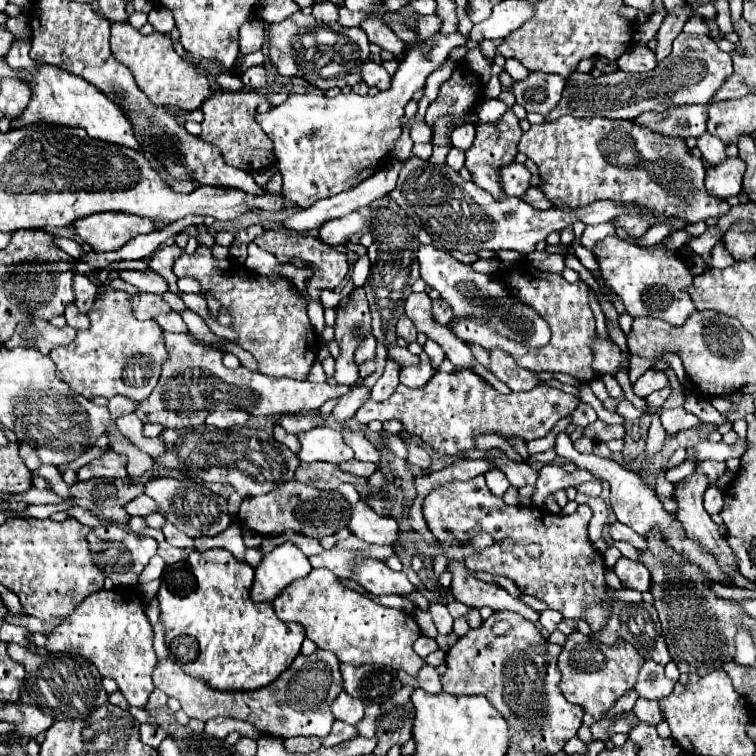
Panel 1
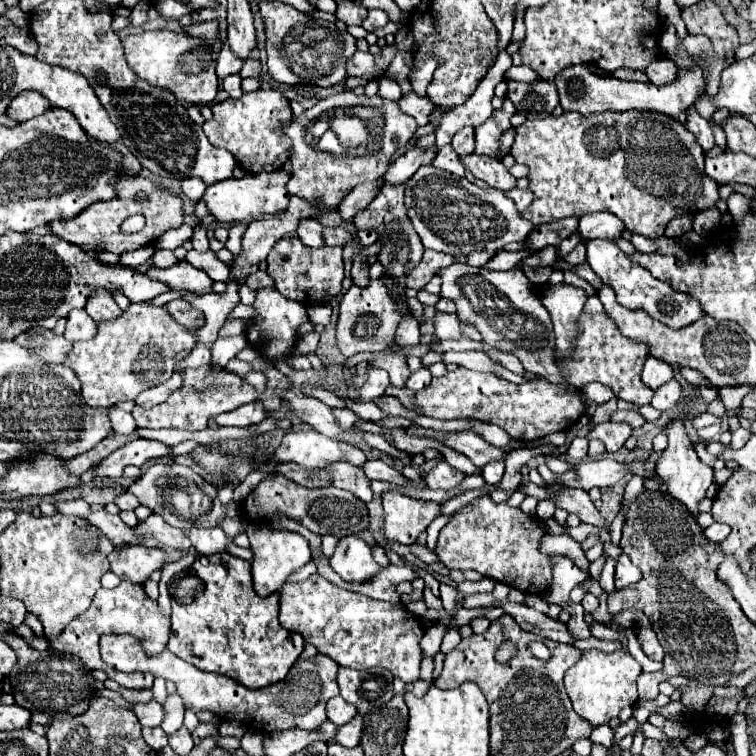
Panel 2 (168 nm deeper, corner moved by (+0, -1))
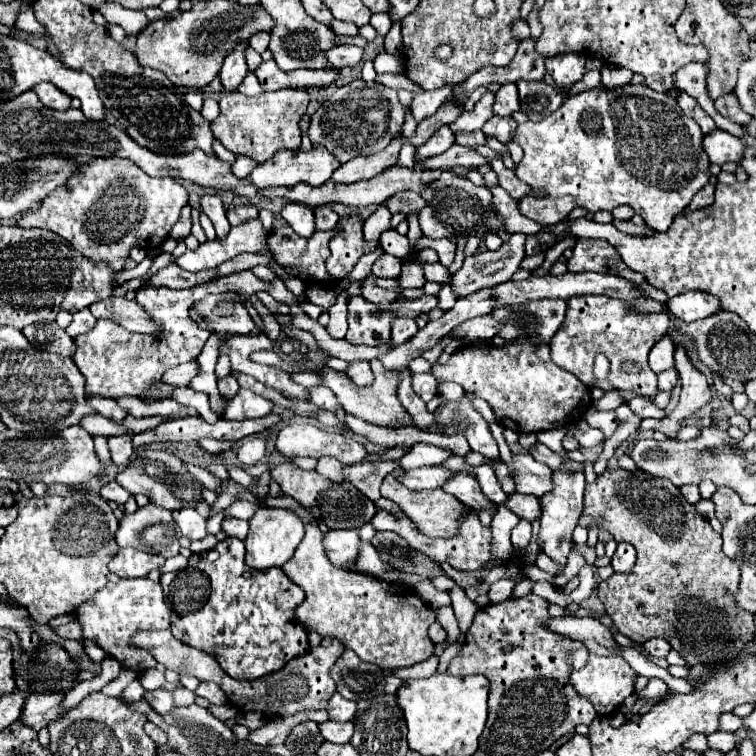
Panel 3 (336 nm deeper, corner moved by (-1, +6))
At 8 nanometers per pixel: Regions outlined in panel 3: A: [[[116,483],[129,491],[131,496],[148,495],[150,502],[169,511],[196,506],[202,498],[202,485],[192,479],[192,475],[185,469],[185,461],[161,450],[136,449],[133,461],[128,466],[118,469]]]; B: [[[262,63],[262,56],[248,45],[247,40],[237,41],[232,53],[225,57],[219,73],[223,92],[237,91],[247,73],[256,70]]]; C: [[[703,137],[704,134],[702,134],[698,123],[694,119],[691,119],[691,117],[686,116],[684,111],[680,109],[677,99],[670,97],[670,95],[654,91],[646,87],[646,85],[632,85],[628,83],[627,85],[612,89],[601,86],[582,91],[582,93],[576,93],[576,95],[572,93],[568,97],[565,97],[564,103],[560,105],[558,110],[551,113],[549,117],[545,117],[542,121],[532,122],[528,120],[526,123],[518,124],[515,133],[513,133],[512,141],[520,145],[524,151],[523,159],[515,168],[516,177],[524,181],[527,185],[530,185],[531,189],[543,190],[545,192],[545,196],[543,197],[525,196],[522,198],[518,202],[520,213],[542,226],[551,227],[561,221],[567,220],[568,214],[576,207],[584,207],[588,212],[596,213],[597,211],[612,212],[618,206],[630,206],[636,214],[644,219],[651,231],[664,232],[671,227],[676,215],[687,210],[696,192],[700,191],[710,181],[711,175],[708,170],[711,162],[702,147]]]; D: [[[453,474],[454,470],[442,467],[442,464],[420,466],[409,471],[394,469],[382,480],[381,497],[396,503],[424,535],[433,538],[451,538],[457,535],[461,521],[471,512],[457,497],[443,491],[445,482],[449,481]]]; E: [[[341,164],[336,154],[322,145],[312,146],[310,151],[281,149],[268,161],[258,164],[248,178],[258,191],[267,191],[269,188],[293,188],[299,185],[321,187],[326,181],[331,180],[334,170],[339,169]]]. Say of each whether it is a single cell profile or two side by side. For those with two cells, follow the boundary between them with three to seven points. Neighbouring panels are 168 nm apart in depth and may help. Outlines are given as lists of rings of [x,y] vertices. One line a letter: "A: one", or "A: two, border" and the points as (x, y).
A: one
B: two, border (247, 44), (243, 50), (243, 58), (249, 71)
C: one
D: two, border (406, 472), (399, 479), (410, 489), (442, 488)
E: one

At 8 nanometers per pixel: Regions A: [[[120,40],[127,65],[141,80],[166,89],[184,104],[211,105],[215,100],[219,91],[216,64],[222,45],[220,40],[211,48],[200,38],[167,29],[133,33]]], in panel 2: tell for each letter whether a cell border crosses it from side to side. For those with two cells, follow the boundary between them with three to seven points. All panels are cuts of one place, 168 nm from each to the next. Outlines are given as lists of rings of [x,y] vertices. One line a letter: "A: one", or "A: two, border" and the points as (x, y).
A: one

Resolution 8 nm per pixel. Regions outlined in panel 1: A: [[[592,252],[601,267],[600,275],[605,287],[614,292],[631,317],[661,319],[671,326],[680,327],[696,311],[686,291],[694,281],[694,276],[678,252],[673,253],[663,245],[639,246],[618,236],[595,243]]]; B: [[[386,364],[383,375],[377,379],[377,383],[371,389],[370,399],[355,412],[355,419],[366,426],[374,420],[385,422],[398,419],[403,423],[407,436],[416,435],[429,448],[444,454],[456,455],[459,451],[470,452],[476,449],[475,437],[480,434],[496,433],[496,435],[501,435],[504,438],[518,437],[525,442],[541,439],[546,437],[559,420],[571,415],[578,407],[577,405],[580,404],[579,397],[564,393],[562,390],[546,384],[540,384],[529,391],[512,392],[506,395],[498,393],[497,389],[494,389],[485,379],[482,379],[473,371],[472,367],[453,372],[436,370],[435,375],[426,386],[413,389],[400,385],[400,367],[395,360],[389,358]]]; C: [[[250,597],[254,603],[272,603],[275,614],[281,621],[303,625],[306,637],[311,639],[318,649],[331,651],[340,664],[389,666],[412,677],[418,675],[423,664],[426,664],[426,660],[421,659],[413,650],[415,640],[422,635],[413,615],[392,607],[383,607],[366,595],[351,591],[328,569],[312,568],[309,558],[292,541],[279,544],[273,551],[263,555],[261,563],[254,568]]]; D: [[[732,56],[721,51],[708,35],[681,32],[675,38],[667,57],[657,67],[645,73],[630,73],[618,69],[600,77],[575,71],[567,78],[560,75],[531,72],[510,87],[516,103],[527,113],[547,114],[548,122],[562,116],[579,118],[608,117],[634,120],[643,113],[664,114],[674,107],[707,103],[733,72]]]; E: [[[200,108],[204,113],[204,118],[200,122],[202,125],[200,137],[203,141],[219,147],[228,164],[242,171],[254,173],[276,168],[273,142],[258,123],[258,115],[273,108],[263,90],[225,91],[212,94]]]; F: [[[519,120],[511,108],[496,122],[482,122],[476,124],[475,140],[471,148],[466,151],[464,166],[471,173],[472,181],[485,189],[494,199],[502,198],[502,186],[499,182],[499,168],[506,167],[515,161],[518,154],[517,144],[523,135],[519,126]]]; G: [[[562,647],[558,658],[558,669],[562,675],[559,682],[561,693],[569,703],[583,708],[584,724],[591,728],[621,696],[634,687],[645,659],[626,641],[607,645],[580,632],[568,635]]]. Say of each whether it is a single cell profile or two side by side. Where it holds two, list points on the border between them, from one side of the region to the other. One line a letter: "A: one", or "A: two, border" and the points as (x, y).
A: one
B: two, border (399, 384), (384, 400), (376, 401), (370, 399)
C: two, border (312, 568), (307, 574), (295, 578), (272, 602)
D: two, border (566, 78), (561, 96), (548, 114)
E: one
F: one
G: one

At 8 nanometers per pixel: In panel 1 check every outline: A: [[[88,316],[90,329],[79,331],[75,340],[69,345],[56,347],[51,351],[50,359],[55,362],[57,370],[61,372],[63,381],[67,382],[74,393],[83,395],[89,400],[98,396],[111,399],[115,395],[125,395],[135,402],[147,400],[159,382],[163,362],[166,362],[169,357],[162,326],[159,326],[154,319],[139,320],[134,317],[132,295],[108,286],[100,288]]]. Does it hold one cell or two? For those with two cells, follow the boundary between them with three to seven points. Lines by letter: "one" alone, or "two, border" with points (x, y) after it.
A: one

